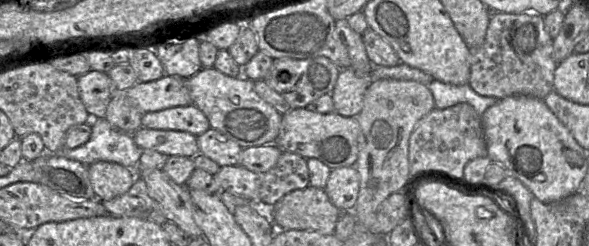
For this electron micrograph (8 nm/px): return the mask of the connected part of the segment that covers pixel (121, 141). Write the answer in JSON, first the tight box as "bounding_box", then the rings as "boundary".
{"bounding_box":[53,114,143,170],"boundary":[[[89,114],[86,123],[92,126],[92,133],[90,139],[84,145],[74,149],[63,147],[53,154],[79,161],[86,166],[98,161],[107,161],[118,163],[127,168],[136,170],[139,158],[143,151],[135,144],[132,134],[114,128],[105,118],[97,118],[92,114]]]}

